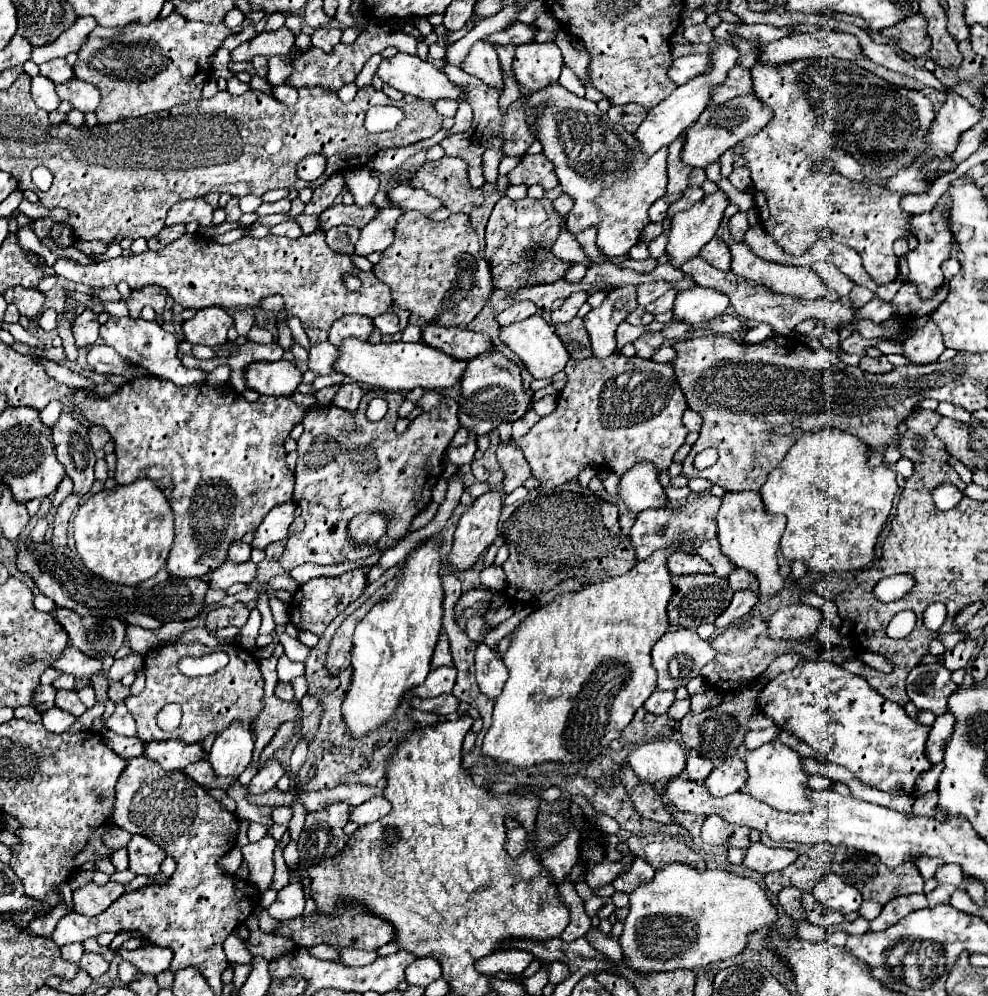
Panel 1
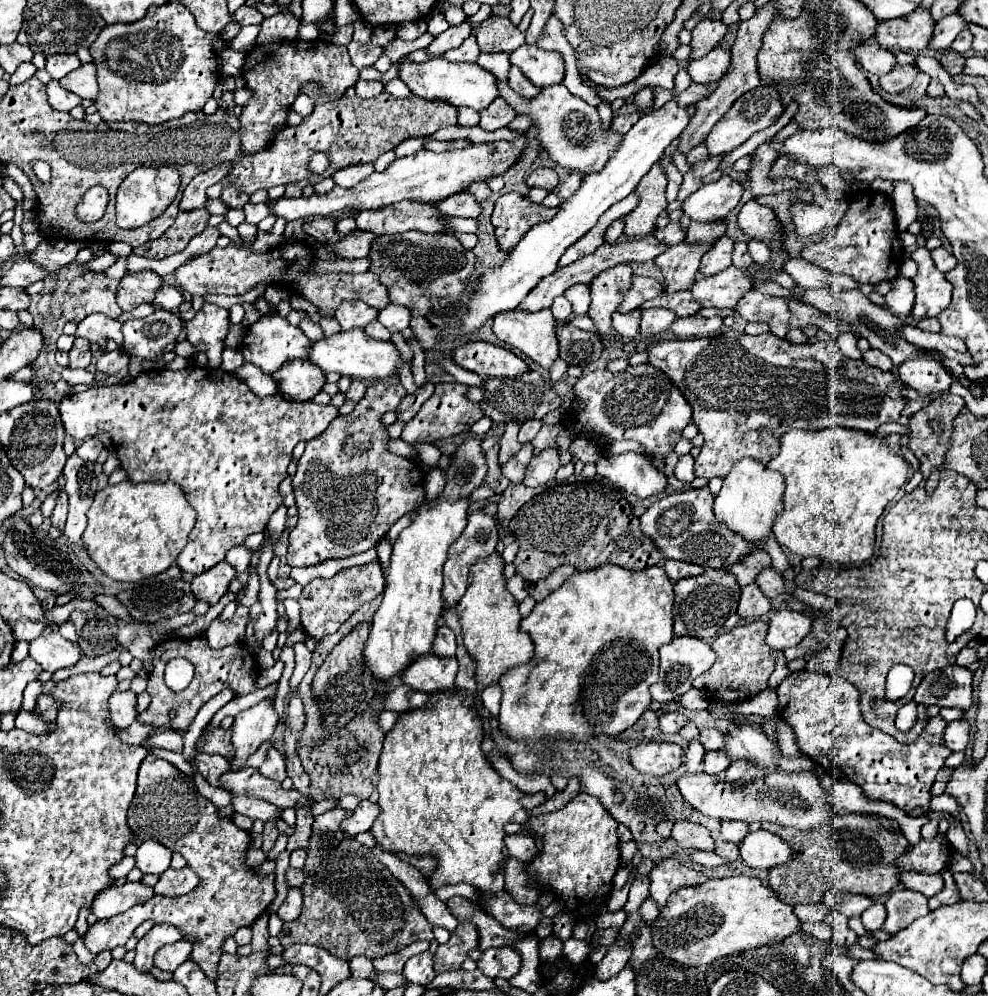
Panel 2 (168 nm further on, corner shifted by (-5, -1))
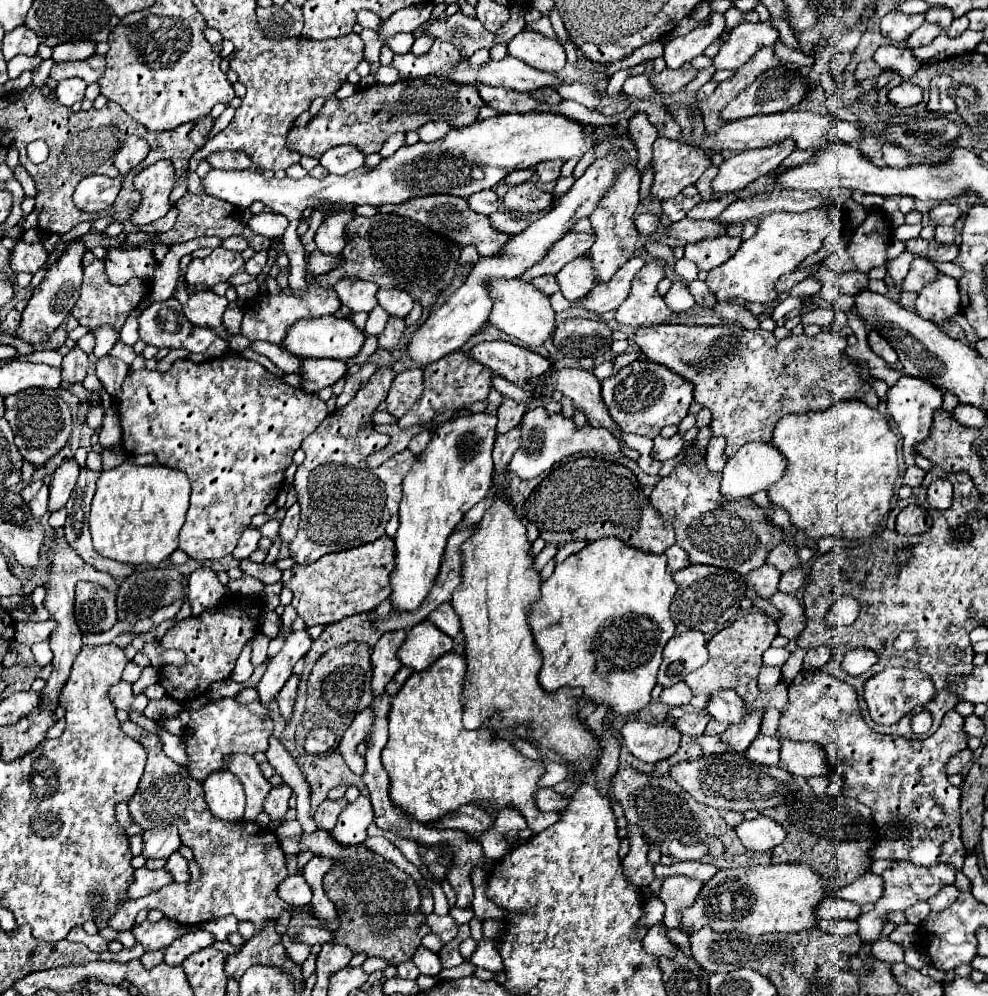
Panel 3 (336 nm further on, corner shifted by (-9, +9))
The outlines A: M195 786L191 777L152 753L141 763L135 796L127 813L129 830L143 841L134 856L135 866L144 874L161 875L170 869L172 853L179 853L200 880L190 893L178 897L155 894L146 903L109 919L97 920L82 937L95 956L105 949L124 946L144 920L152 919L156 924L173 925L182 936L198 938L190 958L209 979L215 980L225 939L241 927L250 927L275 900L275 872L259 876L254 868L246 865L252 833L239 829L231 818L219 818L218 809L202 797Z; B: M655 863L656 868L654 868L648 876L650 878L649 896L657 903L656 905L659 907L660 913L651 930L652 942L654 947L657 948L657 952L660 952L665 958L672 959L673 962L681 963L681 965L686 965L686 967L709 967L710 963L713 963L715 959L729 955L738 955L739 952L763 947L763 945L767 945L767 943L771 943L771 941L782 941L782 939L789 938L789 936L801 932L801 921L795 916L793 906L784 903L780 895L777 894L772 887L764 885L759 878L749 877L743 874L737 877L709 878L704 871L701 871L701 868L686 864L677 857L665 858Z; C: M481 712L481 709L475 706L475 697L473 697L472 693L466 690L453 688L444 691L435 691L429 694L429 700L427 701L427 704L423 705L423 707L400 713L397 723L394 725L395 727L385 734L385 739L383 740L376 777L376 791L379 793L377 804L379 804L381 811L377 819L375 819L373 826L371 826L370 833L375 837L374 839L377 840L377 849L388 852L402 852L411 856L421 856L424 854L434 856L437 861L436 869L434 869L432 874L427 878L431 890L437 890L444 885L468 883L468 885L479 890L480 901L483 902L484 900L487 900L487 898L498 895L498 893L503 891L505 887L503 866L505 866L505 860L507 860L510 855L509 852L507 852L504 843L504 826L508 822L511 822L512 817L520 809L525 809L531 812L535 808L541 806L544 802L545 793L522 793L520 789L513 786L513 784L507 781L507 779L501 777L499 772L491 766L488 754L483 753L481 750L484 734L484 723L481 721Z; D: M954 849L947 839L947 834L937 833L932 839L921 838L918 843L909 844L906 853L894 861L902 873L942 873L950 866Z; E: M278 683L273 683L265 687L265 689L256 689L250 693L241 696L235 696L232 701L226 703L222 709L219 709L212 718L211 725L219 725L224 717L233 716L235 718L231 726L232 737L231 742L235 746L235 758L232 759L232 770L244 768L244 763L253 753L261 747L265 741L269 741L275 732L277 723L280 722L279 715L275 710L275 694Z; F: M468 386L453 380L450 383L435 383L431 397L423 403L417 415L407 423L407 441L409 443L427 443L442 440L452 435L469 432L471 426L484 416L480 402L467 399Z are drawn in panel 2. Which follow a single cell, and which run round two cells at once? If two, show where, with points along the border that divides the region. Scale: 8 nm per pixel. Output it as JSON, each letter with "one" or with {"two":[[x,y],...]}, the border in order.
{"A":{"two":[[143,841],[149,838],[155,839],[172,852]]},"B":{"two":[[710,878],[699,885],[682,886],[675,890],[660,910]]},"C":"one","D":"one","E":{"two":[[274,695],[267,695],[255,704],[241,710],[234,717]]},"F":"one"}

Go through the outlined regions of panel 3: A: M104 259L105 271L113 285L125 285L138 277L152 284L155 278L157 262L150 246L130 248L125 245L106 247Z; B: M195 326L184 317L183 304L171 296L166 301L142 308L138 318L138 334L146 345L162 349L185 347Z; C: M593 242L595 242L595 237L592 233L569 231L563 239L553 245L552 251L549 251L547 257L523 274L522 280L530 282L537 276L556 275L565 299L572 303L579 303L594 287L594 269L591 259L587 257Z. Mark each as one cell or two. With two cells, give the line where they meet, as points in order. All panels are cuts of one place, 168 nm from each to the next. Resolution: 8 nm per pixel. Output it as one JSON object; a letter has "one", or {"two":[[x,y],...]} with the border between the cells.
{"A":"one","B":"one","C":{"two":[[586,257],[577,256],[573,258],[555,274]]}}

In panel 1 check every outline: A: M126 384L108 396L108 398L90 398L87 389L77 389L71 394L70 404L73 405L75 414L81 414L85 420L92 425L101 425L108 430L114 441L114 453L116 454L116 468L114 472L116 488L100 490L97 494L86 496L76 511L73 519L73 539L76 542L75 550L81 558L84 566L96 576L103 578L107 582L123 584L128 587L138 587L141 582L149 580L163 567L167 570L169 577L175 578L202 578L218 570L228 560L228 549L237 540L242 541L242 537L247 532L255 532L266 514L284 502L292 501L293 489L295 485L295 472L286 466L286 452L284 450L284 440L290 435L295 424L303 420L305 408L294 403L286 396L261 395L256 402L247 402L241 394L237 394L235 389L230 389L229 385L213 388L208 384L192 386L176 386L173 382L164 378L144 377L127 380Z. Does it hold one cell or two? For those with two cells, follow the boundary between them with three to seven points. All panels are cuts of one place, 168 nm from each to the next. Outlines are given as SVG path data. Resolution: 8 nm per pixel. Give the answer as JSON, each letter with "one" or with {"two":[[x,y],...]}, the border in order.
{"A":{"two":[[118,485],[150,478],[169,503],[174,537],[165,566]]}}

